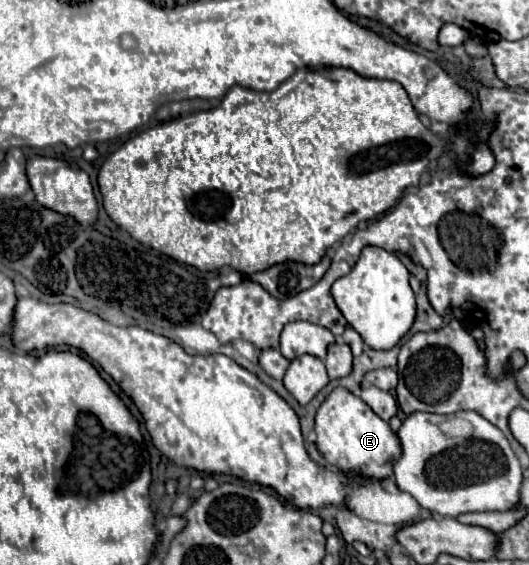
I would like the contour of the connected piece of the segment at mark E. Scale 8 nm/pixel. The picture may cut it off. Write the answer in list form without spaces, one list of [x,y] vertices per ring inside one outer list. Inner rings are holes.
[[[335,388],[325,402],[319,406],[315,416],[317,448],[327,460],[327,464],[343,470],[355,472],[365,478],[383,480],[393,474],[393,462],[401,456],[401,444],[397,434],[381,420],[359,396],[345,388]]]

